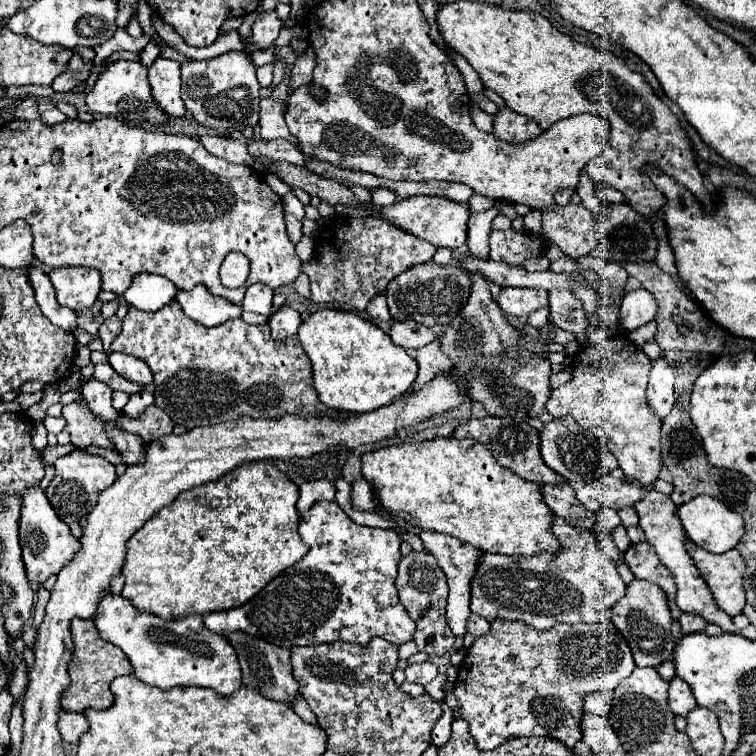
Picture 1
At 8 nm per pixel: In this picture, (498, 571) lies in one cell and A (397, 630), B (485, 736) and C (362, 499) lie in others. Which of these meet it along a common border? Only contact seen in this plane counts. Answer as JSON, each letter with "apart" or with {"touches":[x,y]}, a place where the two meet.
{"A":"apart","B":{"touches":[541,630]},"C":"apart"}

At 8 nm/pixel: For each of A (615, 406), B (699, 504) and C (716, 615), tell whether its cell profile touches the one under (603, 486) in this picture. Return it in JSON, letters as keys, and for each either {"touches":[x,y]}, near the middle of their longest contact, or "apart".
{"A":{"touches":[631,480]},"B":"apart","C":{"touches":[639,500]}}

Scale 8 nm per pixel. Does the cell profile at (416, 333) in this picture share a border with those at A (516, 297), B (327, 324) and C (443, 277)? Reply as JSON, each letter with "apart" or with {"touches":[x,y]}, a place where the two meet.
{"A":"apart","B":{"touches":[397,344]},"C":{"touches":[413,321]}}

